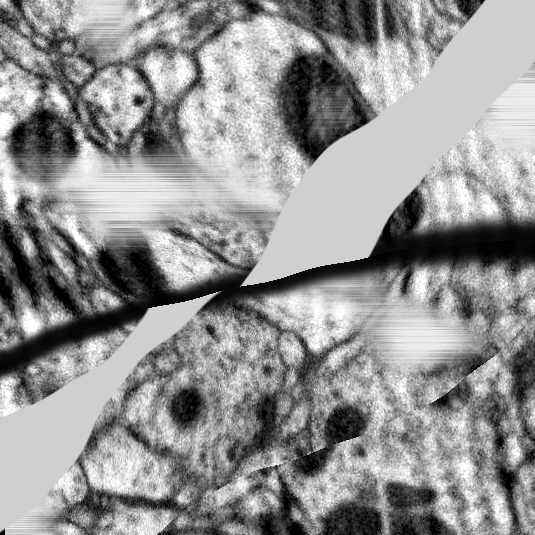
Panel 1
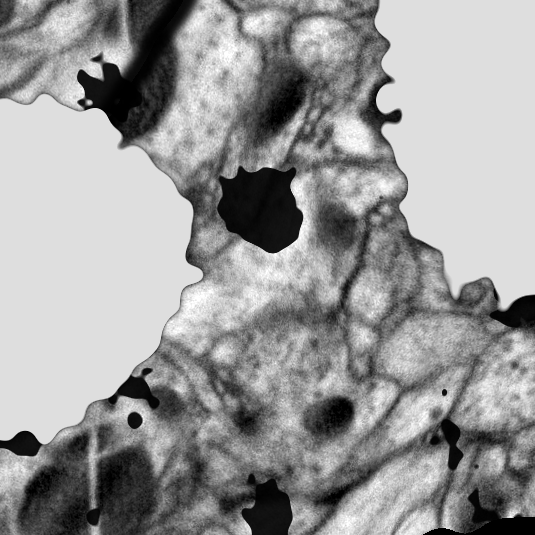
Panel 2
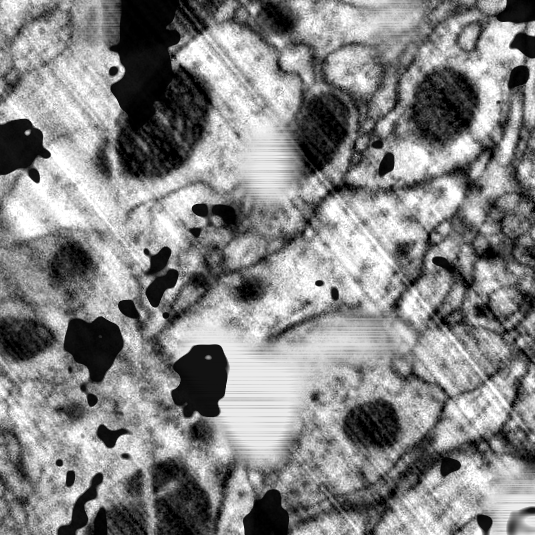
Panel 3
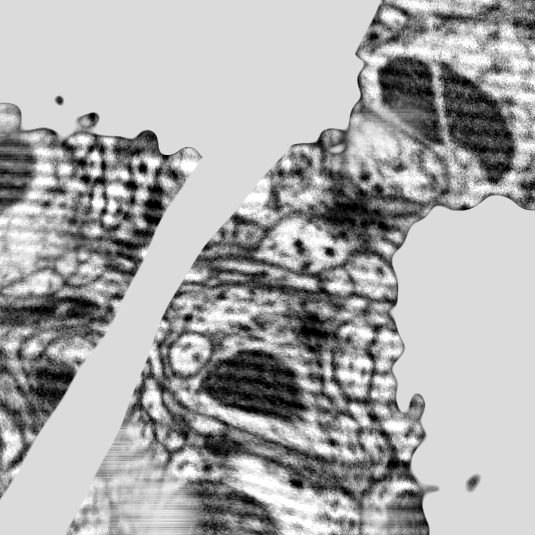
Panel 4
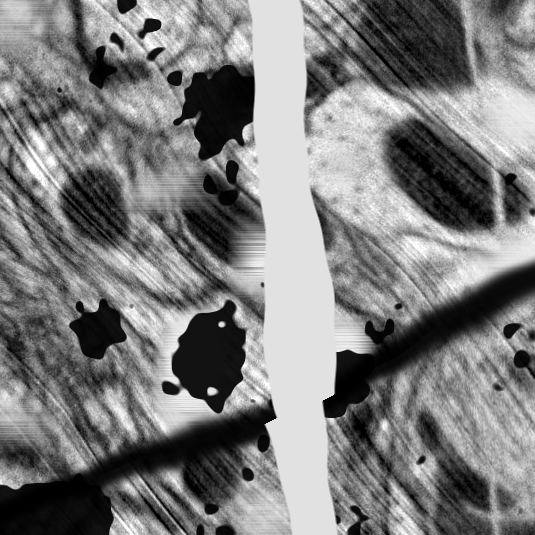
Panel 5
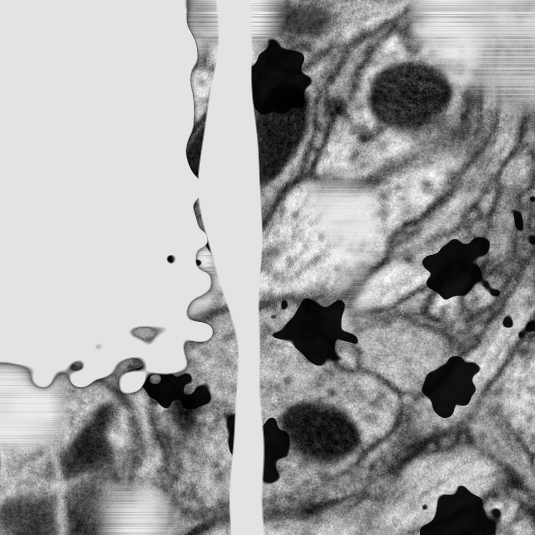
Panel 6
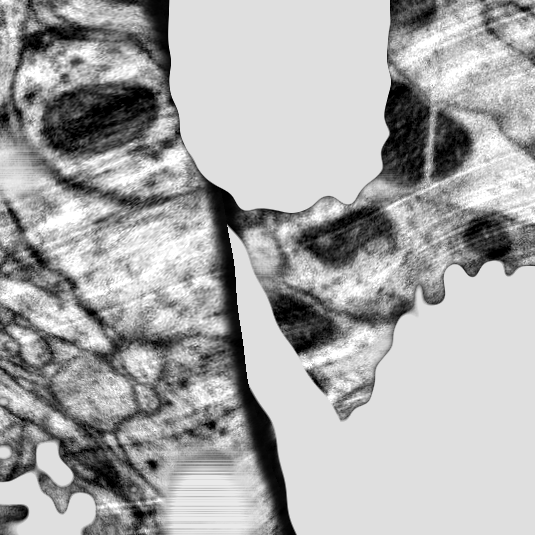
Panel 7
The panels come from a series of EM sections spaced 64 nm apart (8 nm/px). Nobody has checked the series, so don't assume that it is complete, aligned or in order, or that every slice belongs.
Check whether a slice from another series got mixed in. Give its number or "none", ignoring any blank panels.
4

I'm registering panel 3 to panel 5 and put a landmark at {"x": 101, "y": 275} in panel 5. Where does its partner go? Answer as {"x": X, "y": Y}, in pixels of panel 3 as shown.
{"x": 467, "y": 162}

